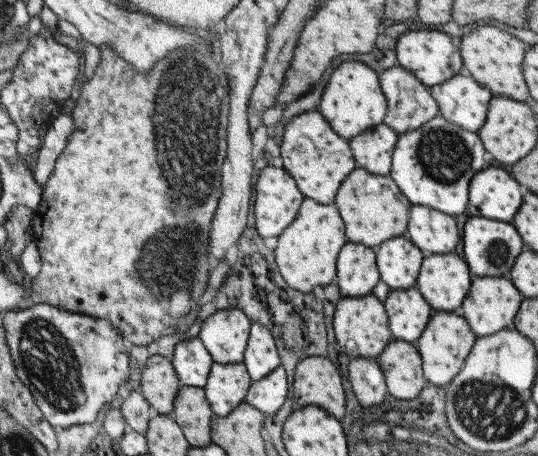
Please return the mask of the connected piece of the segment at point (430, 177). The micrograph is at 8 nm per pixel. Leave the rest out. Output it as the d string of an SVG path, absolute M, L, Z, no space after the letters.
M436 117L416 131L399 134L392 154L389 177L413 205L424 205L457 216L466 213L469 202L468 183L488 165L489 154L476 133Z

